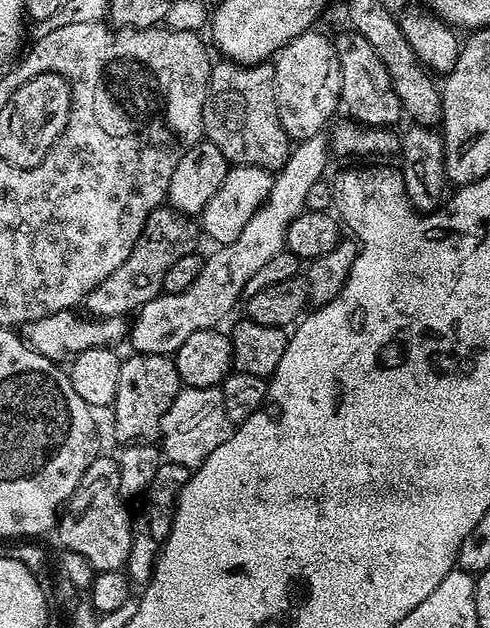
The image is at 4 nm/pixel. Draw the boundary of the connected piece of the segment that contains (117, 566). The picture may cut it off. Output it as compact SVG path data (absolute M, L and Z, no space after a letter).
M99 456L88 464L76 492L62 507L56 523L56 535L62 541L62 550L71 550L84 556L95 572L122 570L132 548L130 524L132 514L126 511L127 503L120 496L120 472L113 457Z

